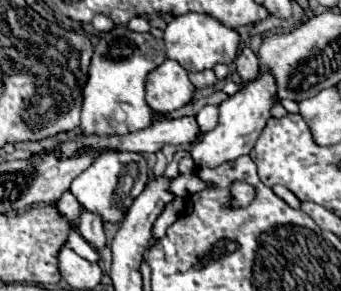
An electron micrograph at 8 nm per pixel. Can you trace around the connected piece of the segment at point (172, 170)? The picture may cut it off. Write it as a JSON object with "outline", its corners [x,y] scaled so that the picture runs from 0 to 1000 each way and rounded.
{"outline":[[[525,519],[513,526],[501,553],[493,560],[493,570],[478,601],[501,615],[516,612],[525,601],[522,560],[534,543],[545,536],[557,536],[557,526],[548,519]]]}

